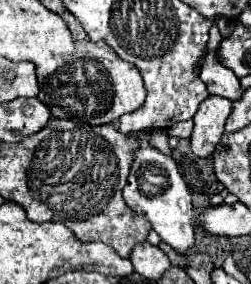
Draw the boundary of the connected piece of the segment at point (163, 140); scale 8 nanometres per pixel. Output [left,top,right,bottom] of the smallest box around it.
[147,130,171,156]

